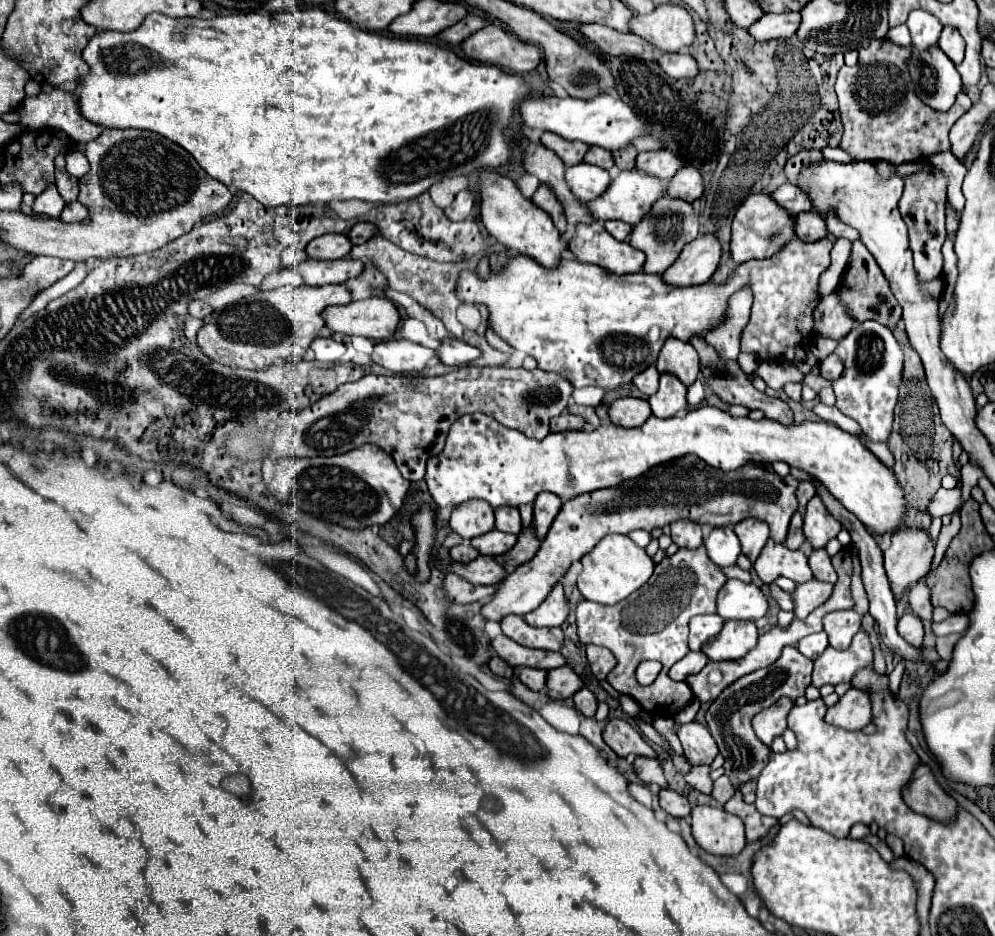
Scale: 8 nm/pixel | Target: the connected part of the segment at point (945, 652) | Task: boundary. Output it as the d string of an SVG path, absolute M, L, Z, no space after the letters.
M950 634L950 636L940 636L936 640L936 650L940 654L942 660L950 660L952 652L954 652L954 644L962 638L962 634Z

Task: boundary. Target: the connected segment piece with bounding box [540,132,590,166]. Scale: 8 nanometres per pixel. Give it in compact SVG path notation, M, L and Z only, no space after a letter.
M544 132L542 138L540 138L540 142L542 142L546 148L554 150L554 152L558 154L558 158L560 158L566 166L574 166L574 164L582 162L584 156L586 156L586 152L588 152L588 148L590 148L590 146L584 144L584 142L564 140L562 136L558 136L558 134L554 134L554 132Z

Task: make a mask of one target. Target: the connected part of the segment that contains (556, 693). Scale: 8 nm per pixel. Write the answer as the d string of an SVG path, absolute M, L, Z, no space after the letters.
M570 666L554 668L554 670L548 672L548 678L546 678L548 696L552 700L566 700L574 692L578 692L582 686L584 686L582 680L574 674L574 670Z

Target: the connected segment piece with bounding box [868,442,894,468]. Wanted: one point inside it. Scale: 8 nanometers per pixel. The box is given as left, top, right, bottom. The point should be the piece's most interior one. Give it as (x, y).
(880, 449)

